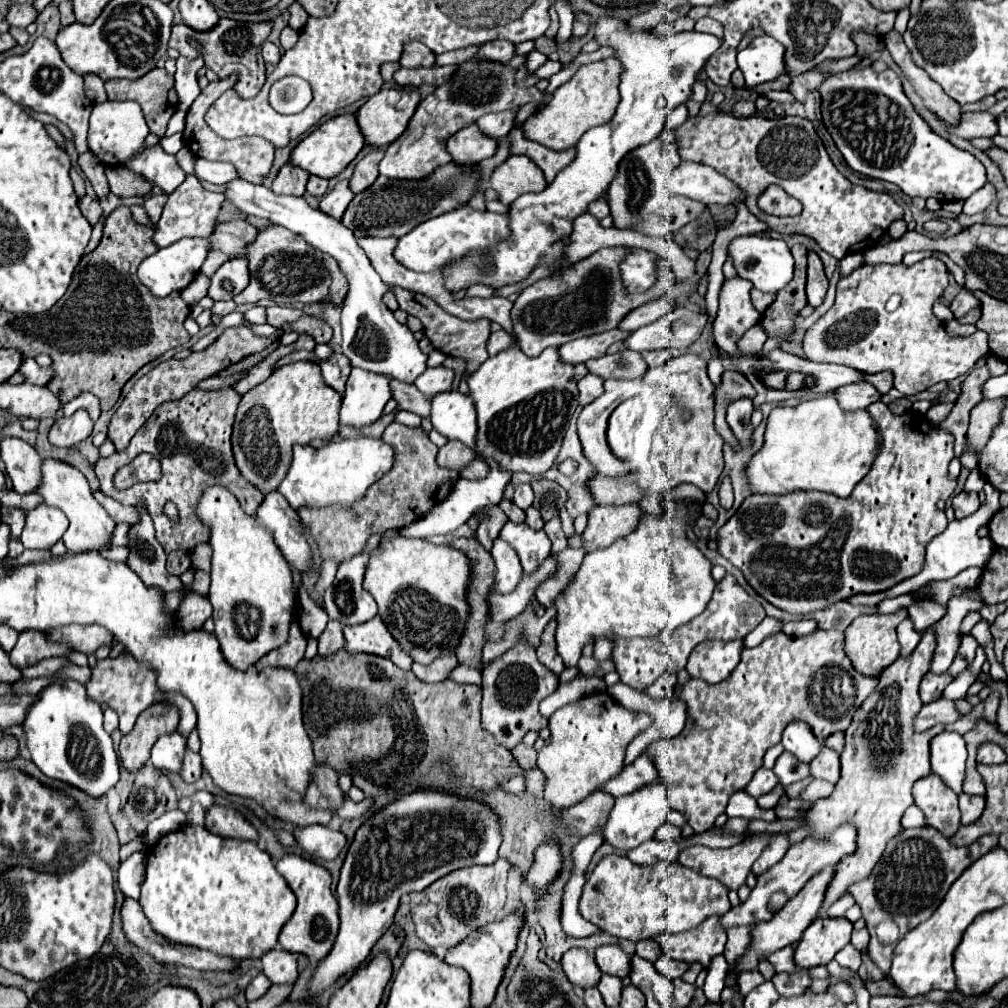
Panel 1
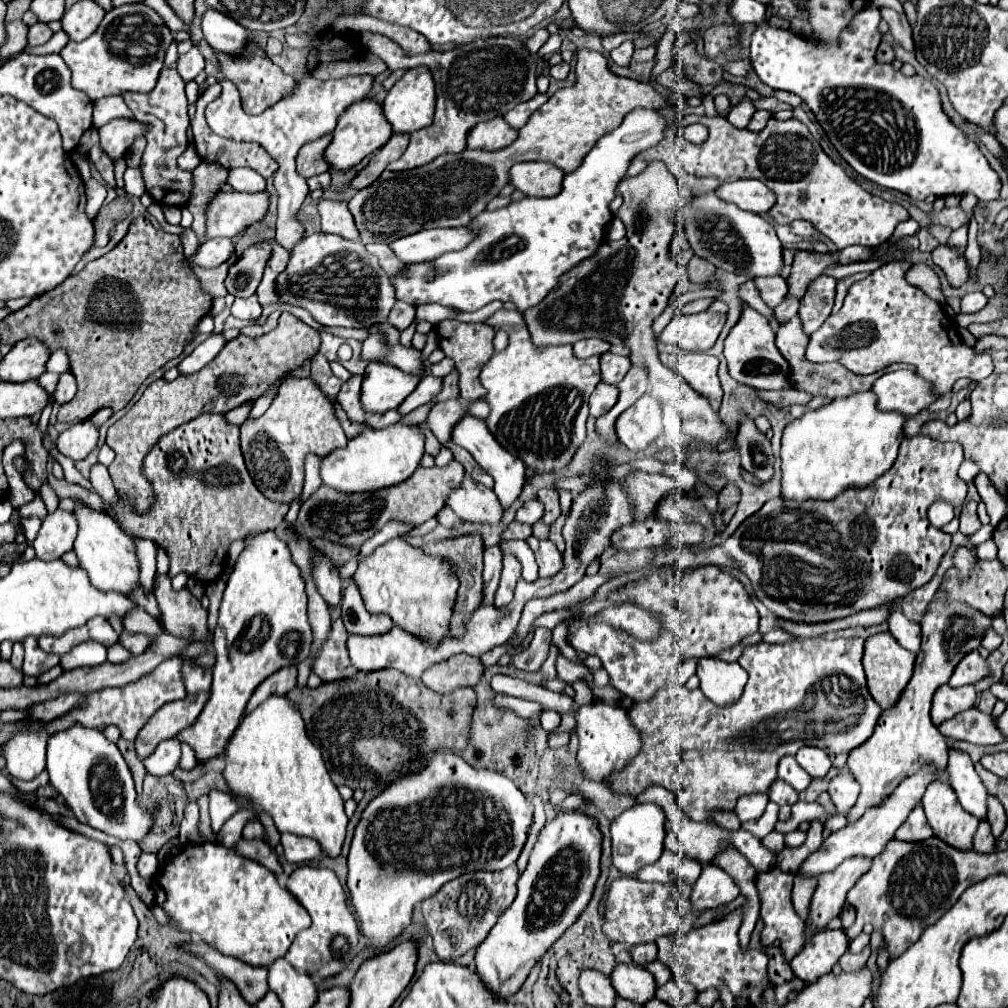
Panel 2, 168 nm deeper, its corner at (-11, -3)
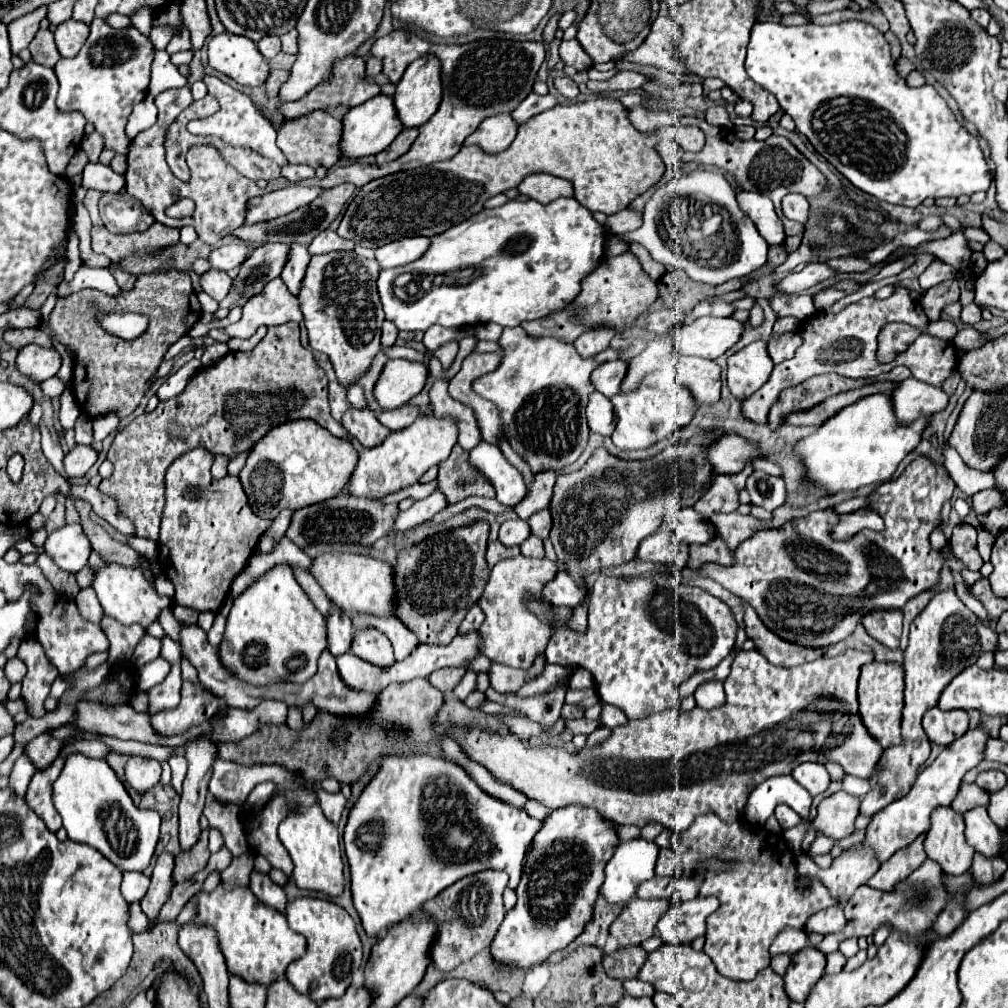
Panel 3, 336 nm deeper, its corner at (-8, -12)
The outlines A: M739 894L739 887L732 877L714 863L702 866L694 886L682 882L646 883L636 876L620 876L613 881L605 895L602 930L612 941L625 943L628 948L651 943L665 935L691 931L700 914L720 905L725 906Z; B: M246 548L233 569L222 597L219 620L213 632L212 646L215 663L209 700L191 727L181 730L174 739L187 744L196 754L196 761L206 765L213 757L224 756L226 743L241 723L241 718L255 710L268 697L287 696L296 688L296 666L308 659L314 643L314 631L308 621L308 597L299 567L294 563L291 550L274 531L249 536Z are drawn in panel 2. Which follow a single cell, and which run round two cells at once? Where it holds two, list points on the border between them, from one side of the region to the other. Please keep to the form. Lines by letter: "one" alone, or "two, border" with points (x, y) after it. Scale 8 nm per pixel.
A: two, border (692, 886), (688, 898), (689, 908), (698, 915)
B: two, border (295, 666), (282, 666), (267, 676), (250, 694), (244, 708), (244, 714)

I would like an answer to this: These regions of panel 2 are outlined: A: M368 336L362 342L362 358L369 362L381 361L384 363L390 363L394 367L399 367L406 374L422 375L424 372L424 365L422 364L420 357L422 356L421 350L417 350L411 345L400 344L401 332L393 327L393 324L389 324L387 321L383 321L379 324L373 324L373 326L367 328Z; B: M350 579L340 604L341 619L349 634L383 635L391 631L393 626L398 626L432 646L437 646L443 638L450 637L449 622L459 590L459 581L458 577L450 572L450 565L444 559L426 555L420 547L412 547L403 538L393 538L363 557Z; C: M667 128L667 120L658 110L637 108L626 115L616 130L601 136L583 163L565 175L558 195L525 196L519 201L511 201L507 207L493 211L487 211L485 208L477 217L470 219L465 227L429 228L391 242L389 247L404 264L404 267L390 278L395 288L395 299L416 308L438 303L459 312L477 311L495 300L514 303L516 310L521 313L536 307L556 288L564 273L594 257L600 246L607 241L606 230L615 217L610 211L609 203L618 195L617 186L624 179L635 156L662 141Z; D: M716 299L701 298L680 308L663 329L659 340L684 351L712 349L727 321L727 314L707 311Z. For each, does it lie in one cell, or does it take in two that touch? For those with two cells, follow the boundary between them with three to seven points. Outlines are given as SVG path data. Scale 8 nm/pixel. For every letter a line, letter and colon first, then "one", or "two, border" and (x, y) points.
A: one
B: two, border (351, 580), (359, 591), (364, 606), (371, 613), (386, 614), (394, 625)
C: two, border (466, 225), (473, 234), (472, 239), (458, 250), (450, 250), (427, 261), (404, 264)
D: two, border (706, 311), (693, 313), (679, 312)

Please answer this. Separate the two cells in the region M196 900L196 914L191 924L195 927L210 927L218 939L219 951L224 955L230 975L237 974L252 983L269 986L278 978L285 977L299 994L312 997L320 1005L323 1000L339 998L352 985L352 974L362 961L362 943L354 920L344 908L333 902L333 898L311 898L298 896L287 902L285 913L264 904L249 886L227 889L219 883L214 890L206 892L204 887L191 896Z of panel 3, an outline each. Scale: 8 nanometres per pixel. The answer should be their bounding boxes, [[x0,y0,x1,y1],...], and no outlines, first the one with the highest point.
[[191,883,306,987],[285,896,362,1005]]

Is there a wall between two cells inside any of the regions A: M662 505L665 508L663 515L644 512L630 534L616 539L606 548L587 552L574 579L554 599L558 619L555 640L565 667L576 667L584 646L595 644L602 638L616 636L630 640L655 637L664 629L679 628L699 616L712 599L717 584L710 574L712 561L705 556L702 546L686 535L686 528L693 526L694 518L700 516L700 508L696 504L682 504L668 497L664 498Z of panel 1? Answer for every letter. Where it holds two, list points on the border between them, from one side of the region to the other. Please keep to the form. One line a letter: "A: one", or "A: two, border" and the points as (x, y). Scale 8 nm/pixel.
A: one

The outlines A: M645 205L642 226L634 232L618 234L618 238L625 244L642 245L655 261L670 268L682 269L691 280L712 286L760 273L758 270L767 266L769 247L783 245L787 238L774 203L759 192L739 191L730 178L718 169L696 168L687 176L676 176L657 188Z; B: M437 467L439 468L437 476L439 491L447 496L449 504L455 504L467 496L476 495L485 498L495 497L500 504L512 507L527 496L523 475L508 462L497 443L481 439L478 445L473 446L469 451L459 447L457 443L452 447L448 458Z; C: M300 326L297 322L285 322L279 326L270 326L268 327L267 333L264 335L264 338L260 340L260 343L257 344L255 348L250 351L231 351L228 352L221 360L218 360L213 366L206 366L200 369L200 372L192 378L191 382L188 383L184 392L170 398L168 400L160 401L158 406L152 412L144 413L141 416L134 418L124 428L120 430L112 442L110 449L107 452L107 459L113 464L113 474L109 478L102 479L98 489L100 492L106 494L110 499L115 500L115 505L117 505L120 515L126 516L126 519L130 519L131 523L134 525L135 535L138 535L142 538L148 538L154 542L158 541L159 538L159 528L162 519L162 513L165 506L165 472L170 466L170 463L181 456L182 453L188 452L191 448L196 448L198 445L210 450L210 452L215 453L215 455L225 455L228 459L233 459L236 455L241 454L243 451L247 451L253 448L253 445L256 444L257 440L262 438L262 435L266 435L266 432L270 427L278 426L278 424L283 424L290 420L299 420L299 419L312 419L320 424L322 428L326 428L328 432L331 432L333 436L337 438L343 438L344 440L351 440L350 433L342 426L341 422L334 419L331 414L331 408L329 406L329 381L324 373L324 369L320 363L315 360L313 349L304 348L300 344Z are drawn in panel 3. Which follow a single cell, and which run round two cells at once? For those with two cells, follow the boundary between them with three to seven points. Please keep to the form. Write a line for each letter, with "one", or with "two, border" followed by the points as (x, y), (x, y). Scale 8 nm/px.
A: two, border (738, 190), (735, 200), (739, 209), (751, 221), (769, 246)
B: two, border (469, 451), (469, 464), (490, 482), (495, 496)
C: one

